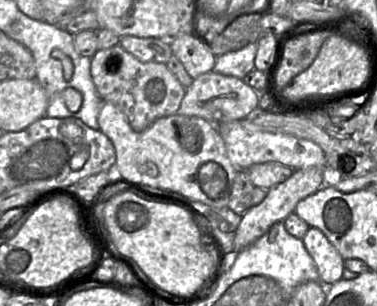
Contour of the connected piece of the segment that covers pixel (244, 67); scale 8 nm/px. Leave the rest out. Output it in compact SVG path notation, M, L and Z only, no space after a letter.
M257 42L245 47L217 56L213 71L226 76L243 79L255 69Z

